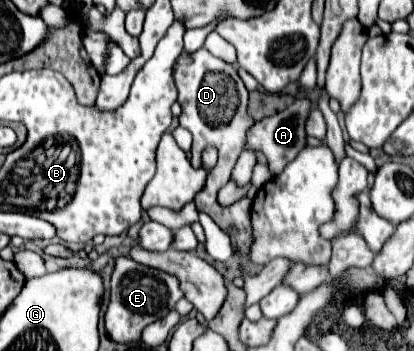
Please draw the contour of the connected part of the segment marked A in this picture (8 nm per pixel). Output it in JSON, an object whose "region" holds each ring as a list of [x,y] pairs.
{"region":[[[299,98],[295,104],[287,106],[283,112],[277,112],[273,116],[267,116],[259,120],[251,132],[245,148],[253,148],[255,152],[263,152],[269,160],[269,168],[279,174],[305,146],[307,146],[307,132],[305,132],[305,122],[309,118],[313,102],[309,98]]]}

